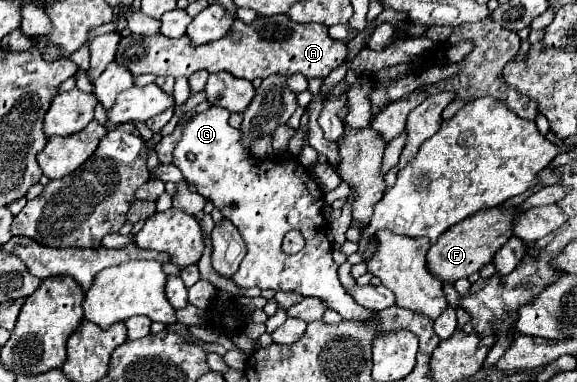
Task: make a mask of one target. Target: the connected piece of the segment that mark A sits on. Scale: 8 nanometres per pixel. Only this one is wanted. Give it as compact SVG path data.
M257 16L251 24L241 22L239 18L233 22L231 30L209 44L195 46L187 36L183 38L165 38L163 34L153 34L151 38L141 38L141 34L131 34L121 40L117 48L117 62L127 66L133 76L139 74L155 74L155 76L185 76L189 78L197 70L213 72L229 72L237 78L255 80L267 78L271 74L305 74L307 78L325 78L331 70L341 66L347 56L347 46L339 40L327 36L327 26L323 24L297 24L287 16L263 18Z

